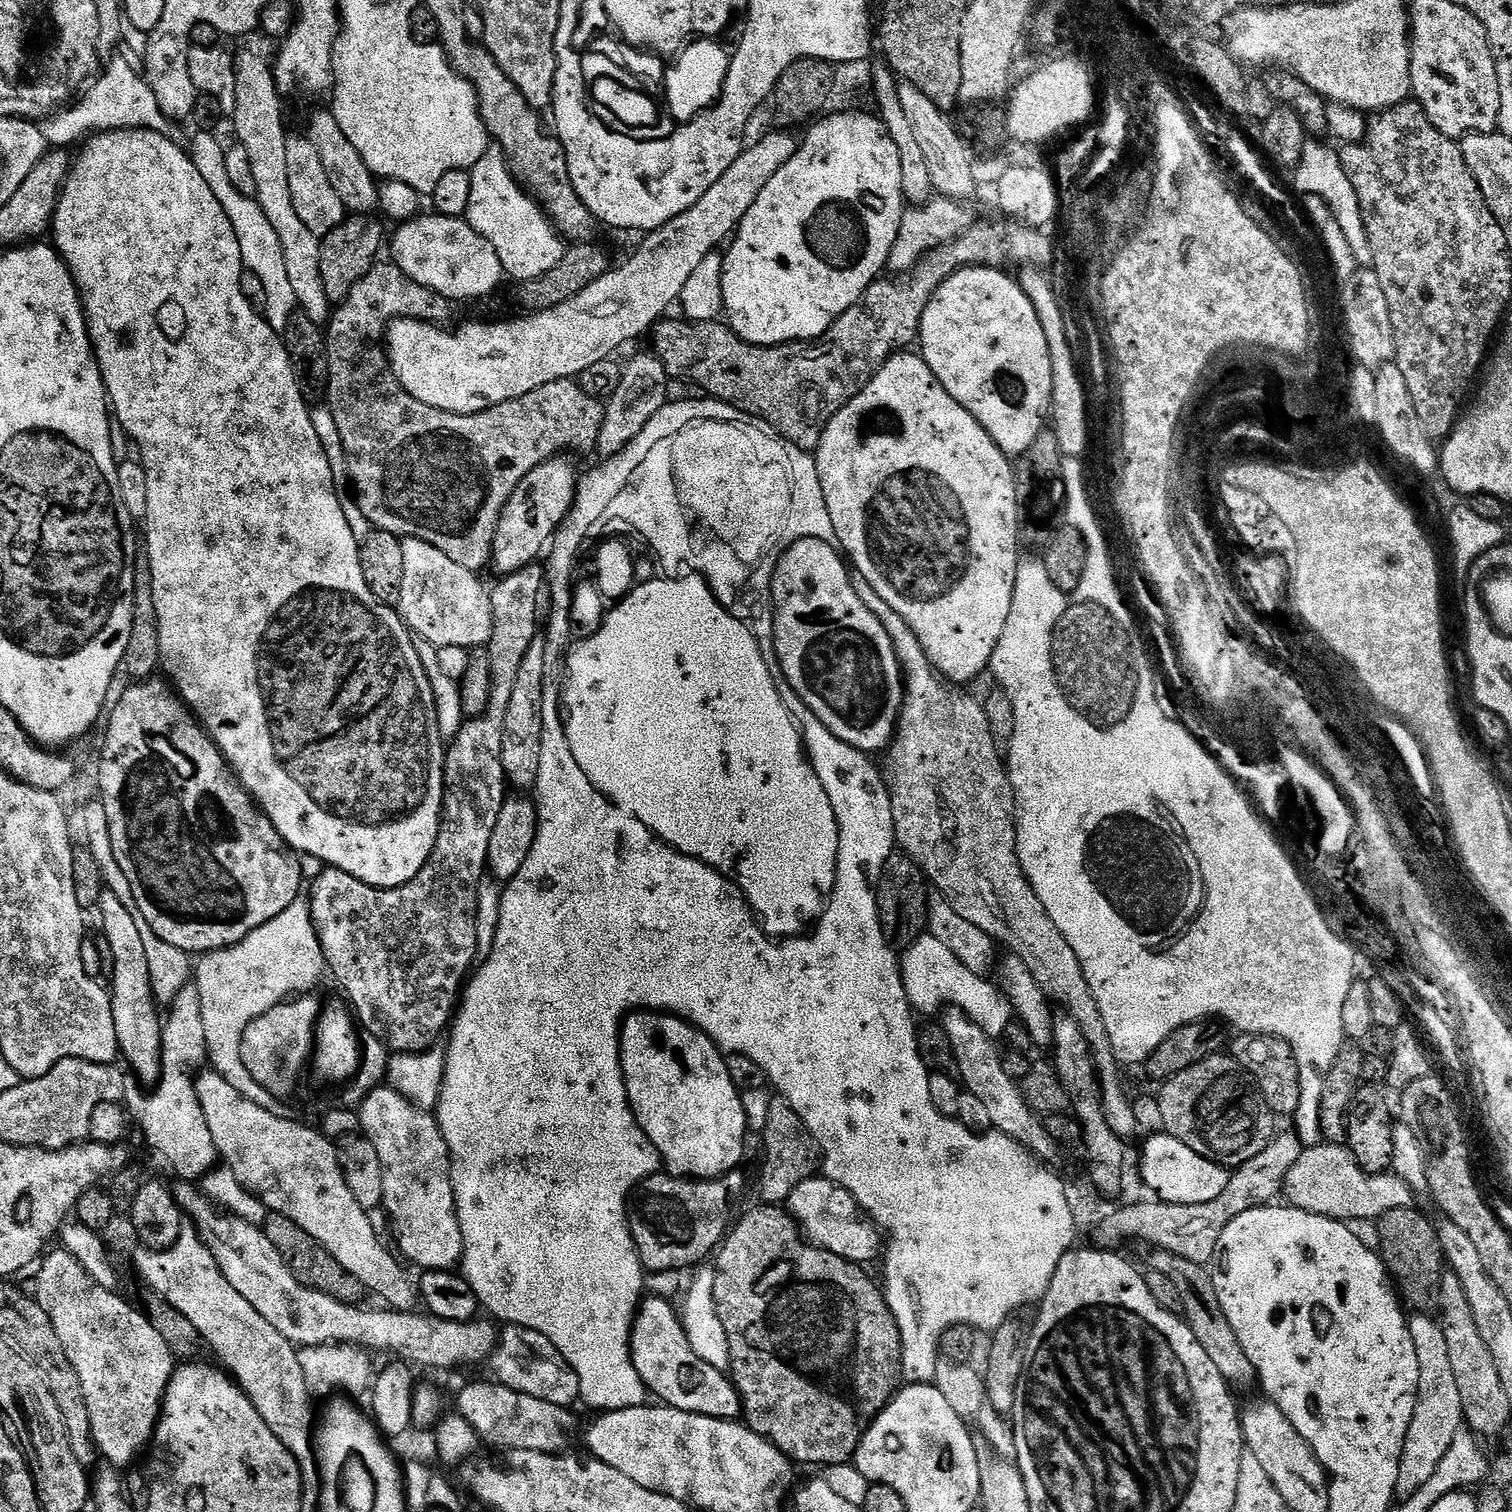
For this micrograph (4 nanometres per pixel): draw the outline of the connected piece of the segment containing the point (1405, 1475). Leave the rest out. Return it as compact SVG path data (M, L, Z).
M1416 1314L1408 1320L1410 1342L1414 1342L1414 1354L1418 1354L1418 1394L1414 1406L1414 1418L1410 1418L1410 1430L1406 1430L1406 1442L1402 1446L1402 1458L1398 1466L1395 1495L1400 1498L1413 1496L1438 1470L1438 1462L1446 1458L1454 1434L1462 1431L1464 1411L1458 1386L1454 1383L1454 1369L1450 1366L1450 1354L1446 1351L1446 1338L1440 1329L1439 1319L1428 1314Z

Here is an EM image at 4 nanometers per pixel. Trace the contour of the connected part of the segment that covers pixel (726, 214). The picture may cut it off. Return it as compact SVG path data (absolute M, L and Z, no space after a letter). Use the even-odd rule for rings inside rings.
M775 130L776 132L768 132L765 134L764 137L761 138L760 141L757 142L757 144L749 143L747 147L745 147L744 151L740 153L739 158L734 162L734 166L730 166L730 170L726 170L726 174L722 174L722 178L718 178L718 182L714 182L714 186L710 186L710 190L706 190L706 194L702 194L702 198L698 198L698 202L694 202L694 206L690 206L690 210L686 210L682 214L678 214L678 218L670 218L670 222L666 222L663 224L660 228L657 228L654 232L649 232L647 235L643 237L644 240L640 244L640 249L637 250L636 253L633 254L632 257L629 258L628 261L625 262L625 264L620 264L615 267L613 267L611 270L608 271L605 276L602 278L598 278L598 282L590 282L590 286L586 286L586 290L582 290L582 294L578 294L574 298L570 298L570 302L562 302L562 306L554 306L550 310L542 310L541 312L533 312L531 314L525 315L523 318L525 320L504 320L501 322L501 324L464 324L461 326L461 328L456 328L451 332L450 329L444 328L448 326L441 326L439 323L436 322L429 322L427 320L394 320L391 324L388 325L388 331L386 333L386 355L388 358L389 365L391 367L391 370L394 375L396 375L396 381L404 388L408 393L410 393L411 396L414 398L418 398L418 402L422 402L426 406L434 406L438 410L442 410L443 412L453 412L454 414L458 414L459 416L473 416L474 414L478 414L479 412L485 412L488 408L493 408L494 406L498 406L499 404L509 404L511 403L511 400L514 398L522 398L522 394L530 394L530 390L538 390L542 386L546 386L550 382L558 382L559 380L570 380L573 378L578 378L585 372L586 370L590 370L590 366L594 366L594 362L602 362L603 360L615 357L617 354L616 351L619 350L620 347L623 346L623 344L628 344L631 342L631 340L636 340L639 338L639 336L644 336L653 331L655 329L656 325L660 323L661 320L665 319L666 313L664 312L667 310L668 307L675 305L677 301L679 301L680 295L682 294L682 286L686 286L686 282L688 279L690 279L690 274L694 274L694 269L702 263L702 258L706 258L706 254L710 254L711 252L717 251L721 246L735 233L737 227L742 222L742 218L747 214L747 212L750 210L750 206L754 206L754 202L758 198L758 194L762 190L762 186L766 186L766 182L770 182L770 178L774 178L774 174L778 174L778 170L780 167L783 166L784 163L787 162L790 158L794 158L794 154L796 153L797 147L798 147L798 140L797 137L792 137L791 134L793 134L791 131L788 130Z

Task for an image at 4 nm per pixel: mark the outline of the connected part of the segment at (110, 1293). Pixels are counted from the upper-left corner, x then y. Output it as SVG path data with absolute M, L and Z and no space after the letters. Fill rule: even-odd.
M63 1250L50 1252L39 1265L40 1273L36 1276L34 1289L36 1301L46 1314L50 1314L50 1322L54 1322L62 1350L66 1350L66 1358L70 1358L70 1366L74 1366L74 1374L78 1374L78 1382L82 1382L82 1394L86 1394L86 1406L90 1406L90 1430L97 1453L103 1459L105 1456L116 1468L135 1465L136 1455L153 1443L156 1434L160 1406L174 1371L172 1351L141 1309L139 1312L131 1308L117 1295L117 1291L94 1282L94 1278L90 1278L88 1271L70 1253Z

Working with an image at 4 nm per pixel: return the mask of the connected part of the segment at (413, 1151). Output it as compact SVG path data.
M387 1086L376 1088L369 1096L367 1096L358 1109L360 1115L360 1128L364 1139L370 1141L374 1146L374 1150L378 1154L378 1162L382 1162L382 1174L384 1175L384 1202L383 1211L388 1211L388 1216L392 1219L392 1228L396 1231L395 1247L400 1247L399 1255L403 1257L409 1265L417 1264L420 1270L430 1272L447 1272L455 1269L457 1265L464 1259L464 1239L462 1238L462 1230L458 1222L458 1214L456 1213L456 1199L454 1198L454 1190L452 1189L452 1161L448 1158L448 1147L440 1133L440 1124L436 1121L432 1112L424 1112L421 1108L416 1108L406 1098L402 1098L402 1094L398 1094L395 1090Z

